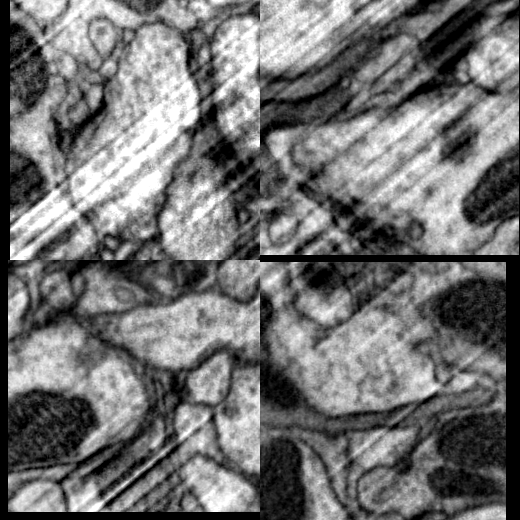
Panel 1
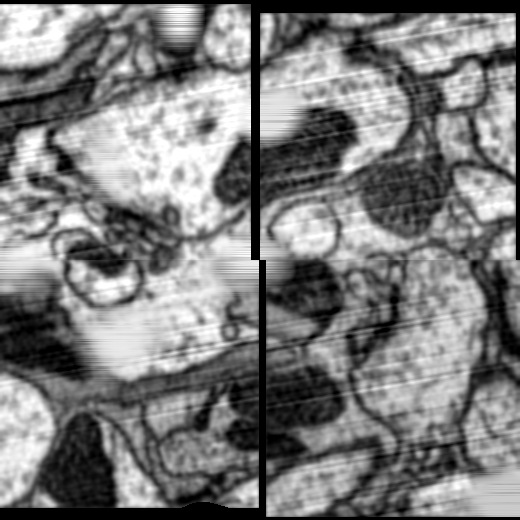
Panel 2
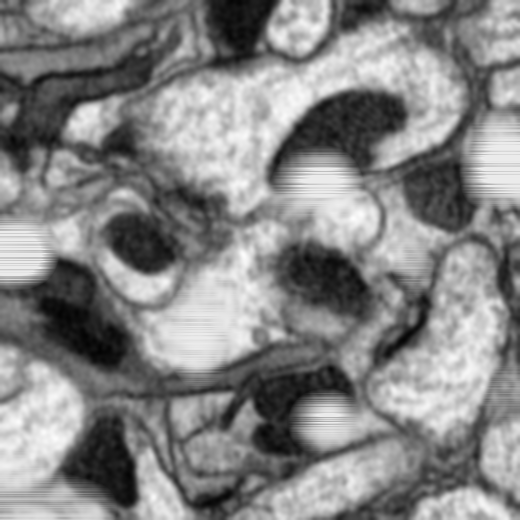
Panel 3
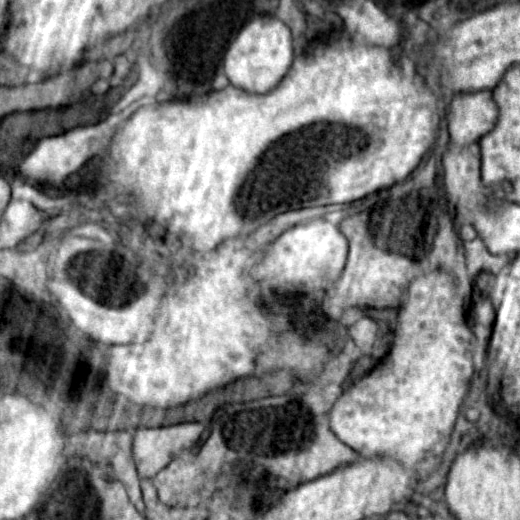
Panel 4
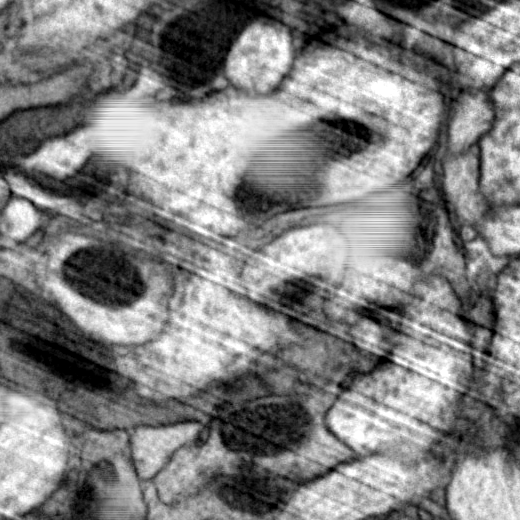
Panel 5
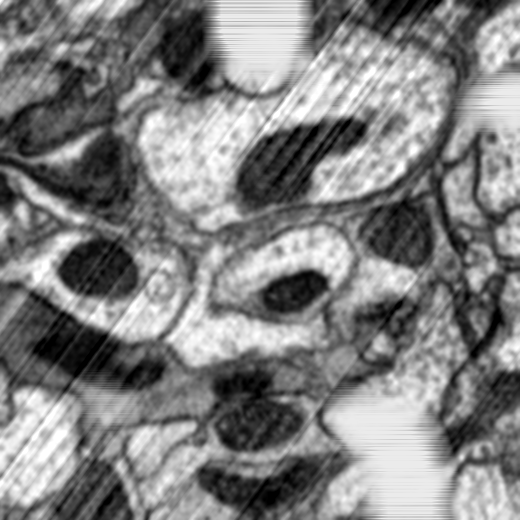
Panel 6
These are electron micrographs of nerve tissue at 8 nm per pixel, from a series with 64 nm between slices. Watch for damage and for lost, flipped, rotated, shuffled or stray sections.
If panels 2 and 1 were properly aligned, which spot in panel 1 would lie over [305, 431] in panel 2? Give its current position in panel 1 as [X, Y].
[498, 471]

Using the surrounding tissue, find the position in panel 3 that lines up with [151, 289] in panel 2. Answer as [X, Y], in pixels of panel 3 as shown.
[186, 288]

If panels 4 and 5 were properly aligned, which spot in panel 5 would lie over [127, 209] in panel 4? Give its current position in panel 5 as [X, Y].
[127, 209]

